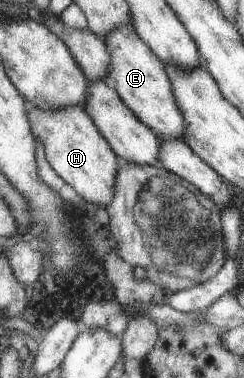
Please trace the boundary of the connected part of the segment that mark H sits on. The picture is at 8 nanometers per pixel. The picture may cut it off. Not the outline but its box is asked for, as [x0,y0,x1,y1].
[29,105,121,208]

